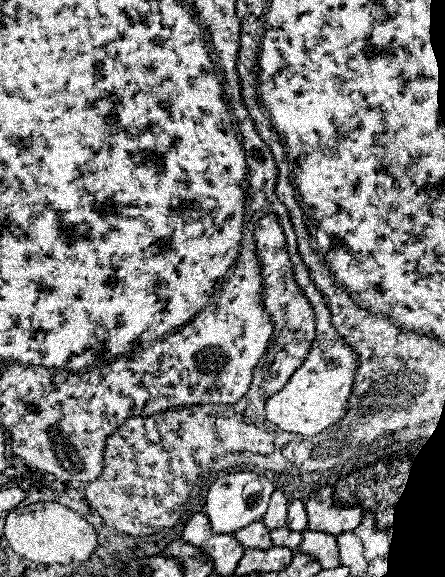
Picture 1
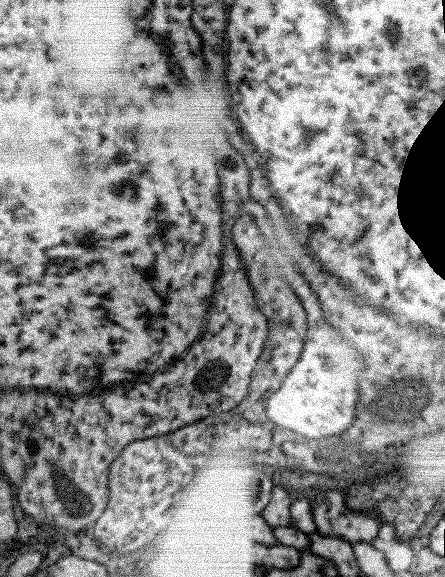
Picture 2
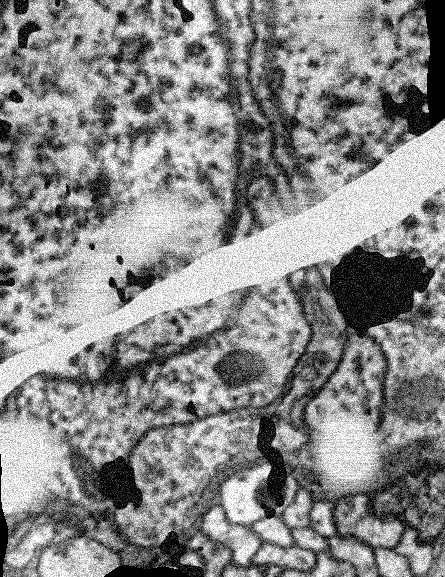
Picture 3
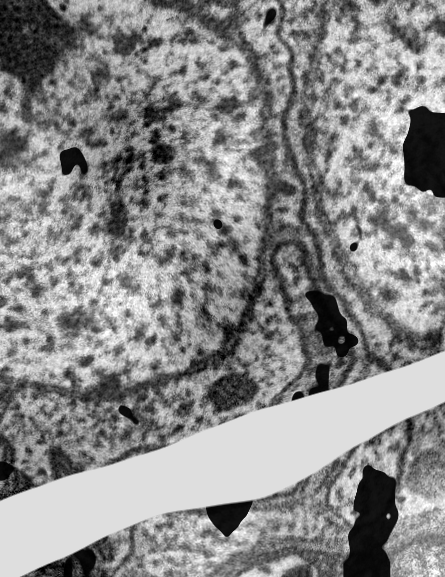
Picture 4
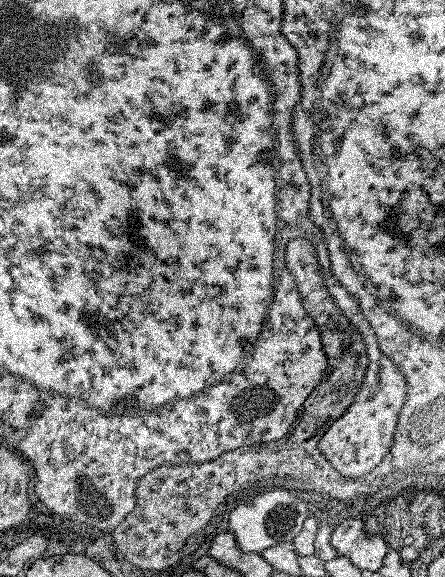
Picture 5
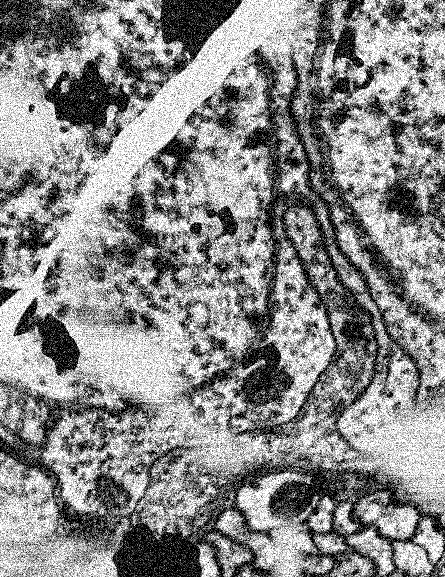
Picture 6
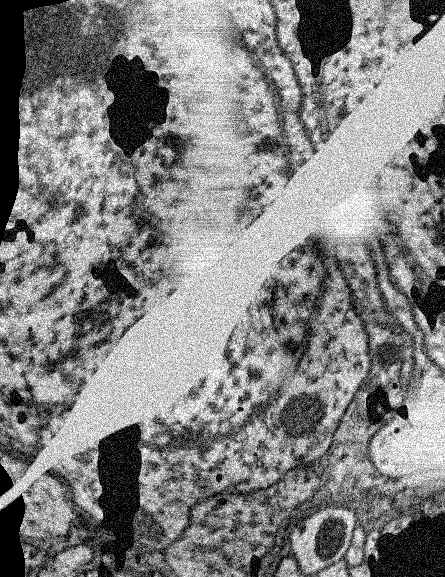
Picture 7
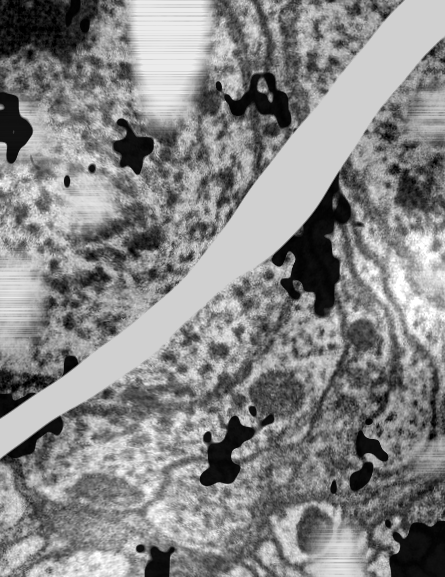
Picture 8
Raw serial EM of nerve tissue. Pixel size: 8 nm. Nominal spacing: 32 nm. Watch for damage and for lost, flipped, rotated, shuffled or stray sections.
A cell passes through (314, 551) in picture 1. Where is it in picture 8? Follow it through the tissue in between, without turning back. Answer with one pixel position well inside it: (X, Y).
(385, 570)

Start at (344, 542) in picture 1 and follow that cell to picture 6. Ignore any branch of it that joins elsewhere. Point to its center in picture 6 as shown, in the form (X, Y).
(412, 561)

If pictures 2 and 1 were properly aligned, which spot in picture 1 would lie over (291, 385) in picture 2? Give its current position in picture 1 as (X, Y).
(295, 387)

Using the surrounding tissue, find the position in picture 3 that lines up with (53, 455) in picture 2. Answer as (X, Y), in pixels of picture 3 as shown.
(71, 434)

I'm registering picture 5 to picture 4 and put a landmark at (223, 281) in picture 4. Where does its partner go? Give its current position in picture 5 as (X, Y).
(239, 298)

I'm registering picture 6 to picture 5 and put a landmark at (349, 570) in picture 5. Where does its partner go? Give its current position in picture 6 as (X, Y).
(374, 544)

